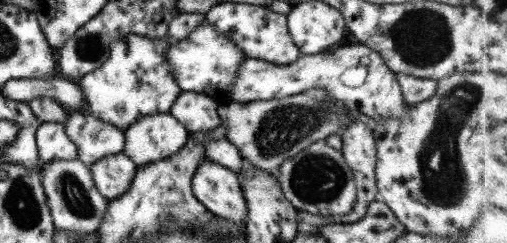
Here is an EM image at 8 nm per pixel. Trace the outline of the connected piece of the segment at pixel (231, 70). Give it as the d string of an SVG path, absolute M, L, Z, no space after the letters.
M207 20L197 25L187 35L187 38L172 44L167 50L167 60L180 90L182 92L197 92L212 97L220 103L229 101L243 60L247 57L241 51L241 47L237 46L237 43L229 39L227 35L218 33L217 29Z

